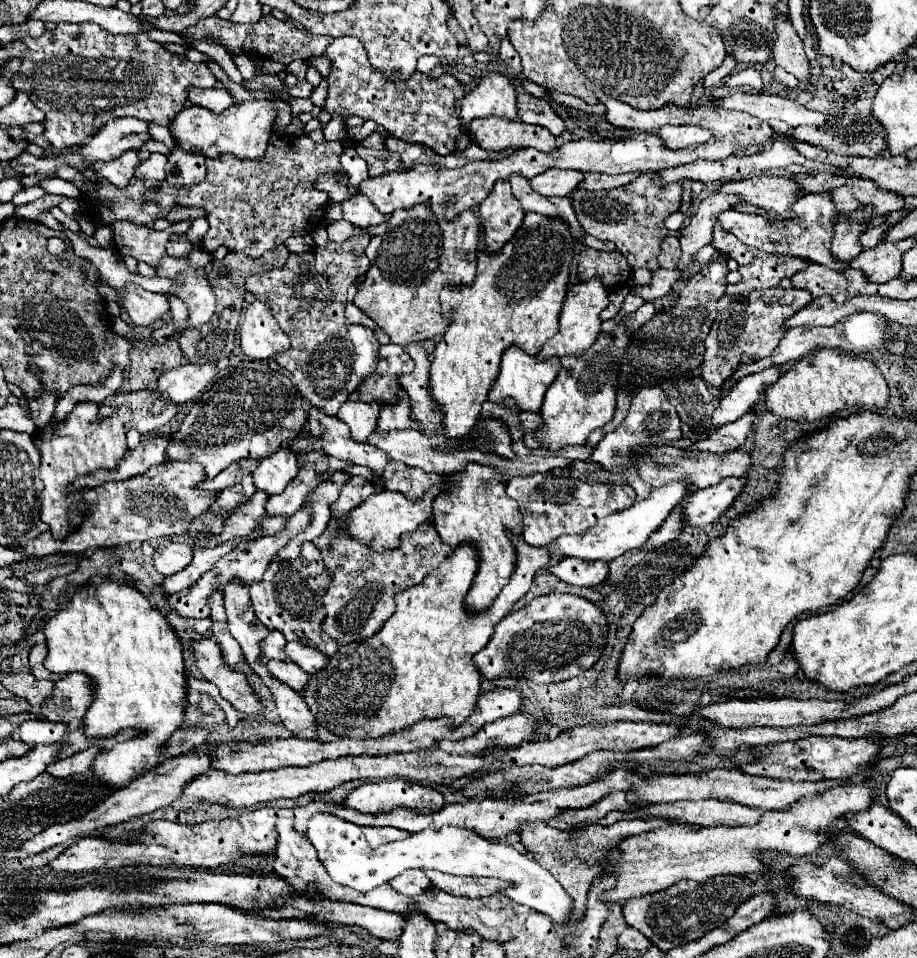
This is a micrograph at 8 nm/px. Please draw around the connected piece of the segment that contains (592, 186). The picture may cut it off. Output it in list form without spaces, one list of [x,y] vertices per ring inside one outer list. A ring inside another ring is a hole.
[[[590,172],[586,174],[586,182],[580,184],[580,188],[586,190],[612,190],[618,186],[628,184],[630,180],[634,180],[638,174],[630,172],[630,174],[620,174],[620,176],[610,176],[610,174],[600,174],[600,172]]]

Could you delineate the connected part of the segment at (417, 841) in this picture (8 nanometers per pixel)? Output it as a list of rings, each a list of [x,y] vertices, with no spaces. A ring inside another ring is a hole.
[[[316,814],[310,818],[308,824],[308,840],[316,848],[318,858],[326,866],[330,878],[358,892],[368,892],[380,884],[386,884],[404,870],[430,868],[454,876],[486,876],[486,878],[498,878],[510,882],[510,886],[502,888],[500,894],[506,894],[510,900],[524,904],[536,912],[548,914],[554,922],[560,924],[568,922],[570,912],[574,908],[572,898],[568,898],[568,894],[558,884],[558,880],[536,860],[516,852],[508,844],[480,838],[474,830],[452,828],[452,826],[444,826],[440,830],[422,830],[410,834],[400,842],[390,842],[372,850],[360,826],[344,822],[342,818],[336,818],[332,814]]]

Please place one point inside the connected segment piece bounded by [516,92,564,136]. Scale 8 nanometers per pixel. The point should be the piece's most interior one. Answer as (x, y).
(531, 110)

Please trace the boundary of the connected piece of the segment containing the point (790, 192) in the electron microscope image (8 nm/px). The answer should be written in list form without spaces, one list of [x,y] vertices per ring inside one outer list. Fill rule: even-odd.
[[[758,176],[742,182],[718,184],[714,192],[734,192],[744,196],[744,200],[750,204],[762,206],[764,210],[776,210],[776,214],[780,214],[782,218],[796,218],[792,204],[802,196],[802,186],[786,178]]]

